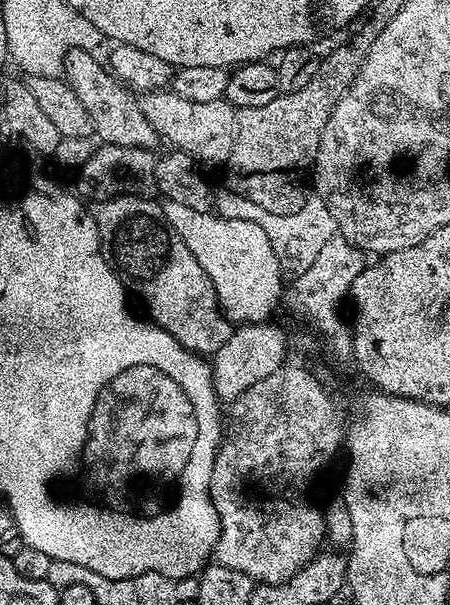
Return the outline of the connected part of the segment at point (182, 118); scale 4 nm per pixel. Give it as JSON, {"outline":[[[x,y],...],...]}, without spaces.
{"outline":[[[172,90],[150,92],[140,97],[139,103],[147,122],[174,149],[186,152],[194,160],[205,164],[224,165],[235,146],[237,134],[237,111],[228,100],[215,102],[187,102]]]}

